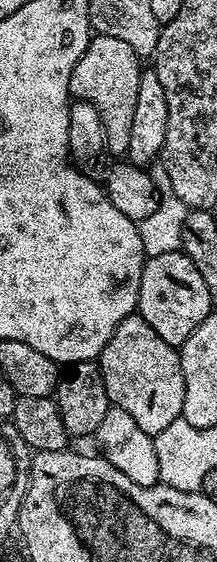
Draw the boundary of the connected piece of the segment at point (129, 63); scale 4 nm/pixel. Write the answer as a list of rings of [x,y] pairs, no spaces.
[[[93,34],[82,57],[78,57],[78,65],[74,65],[70,73],[69,96],[73,100],[90,101],[90,105],[98,109],[98,117],[102,117],[102,125],[106,129],[108,153],[112,157],[127,156],[130,149],[130,132],[142,70],[140,63],[141,56],[136,55],[130,45],[114,37]]]

